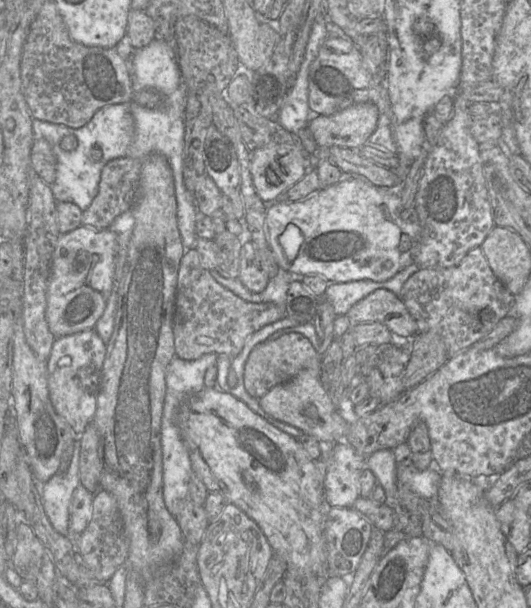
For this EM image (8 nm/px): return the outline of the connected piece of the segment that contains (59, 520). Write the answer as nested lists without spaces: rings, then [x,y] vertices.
[[[77,437],[69,468],[64,473],[54,474],[47,482],[40,484],[42,505],[51,525],[64,536],[69,536],[69,506],[76,487],[80,484],[80,442]]]

